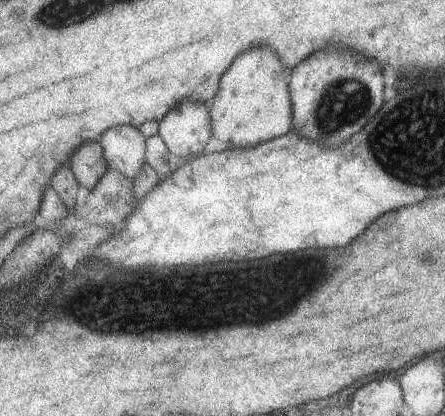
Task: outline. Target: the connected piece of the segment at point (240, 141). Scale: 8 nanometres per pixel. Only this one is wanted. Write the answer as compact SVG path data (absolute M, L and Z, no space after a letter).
M271 48L245 52L225 74L217 96L209 103L215 137L232 143L233 148L251 148L293 131L296 119L291 86L294 70L283 66Z

